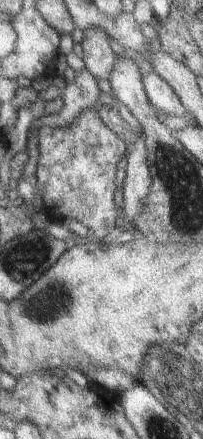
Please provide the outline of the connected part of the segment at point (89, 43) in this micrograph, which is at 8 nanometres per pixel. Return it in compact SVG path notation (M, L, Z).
M88 26L83 30L80 45L81 60L84 69L97 79L108 79L115 62L115 55L111 50L113 44L108 41L109 35L99 27Z

